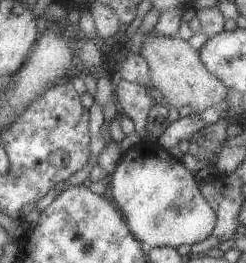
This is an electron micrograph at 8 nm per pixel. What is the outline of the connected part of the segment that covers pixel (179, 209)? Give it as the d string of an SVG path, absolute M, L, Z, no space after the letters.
M142 140L124 151L107 184L109 197L122 210L129 230L148 246L192 246L206 240L216 226L216 213L204 198L195 174L158 143Z

